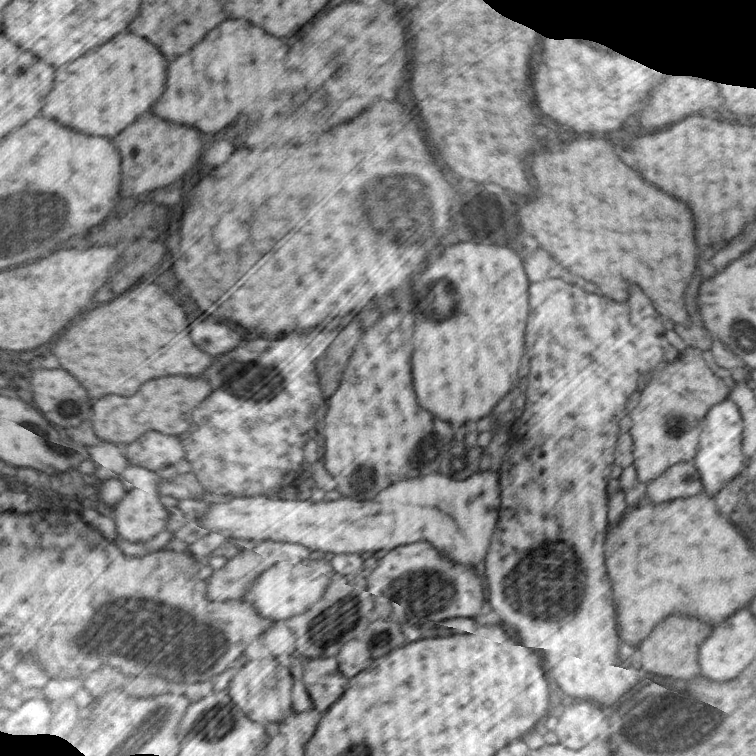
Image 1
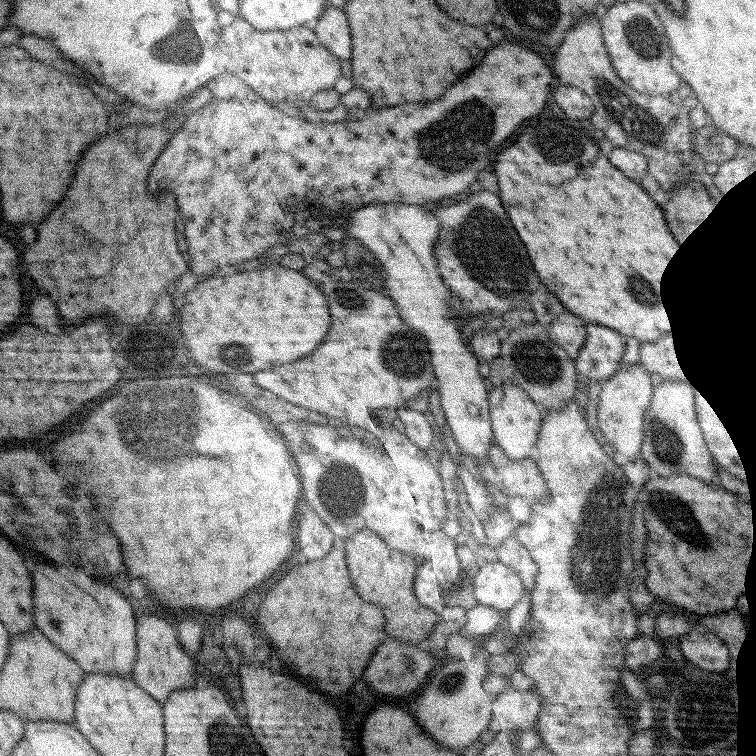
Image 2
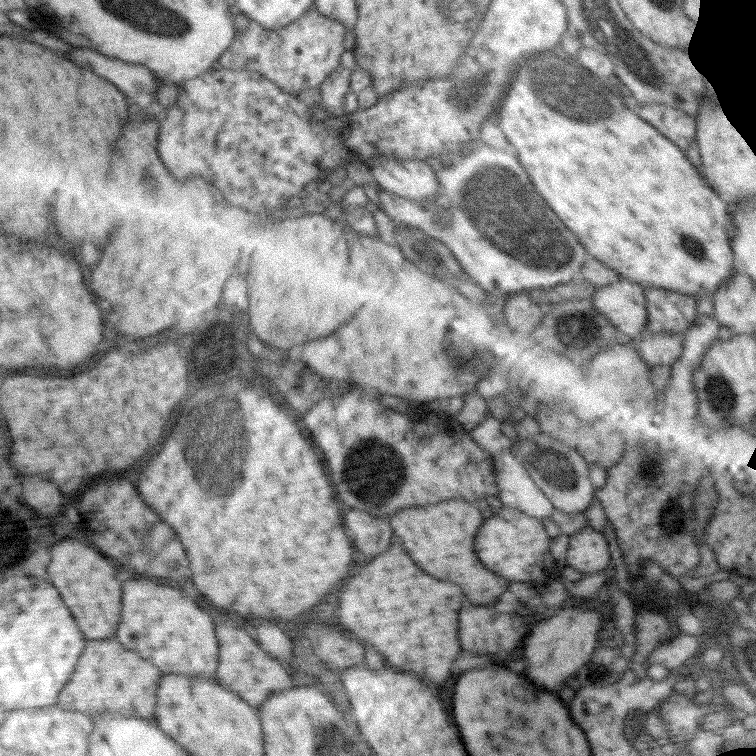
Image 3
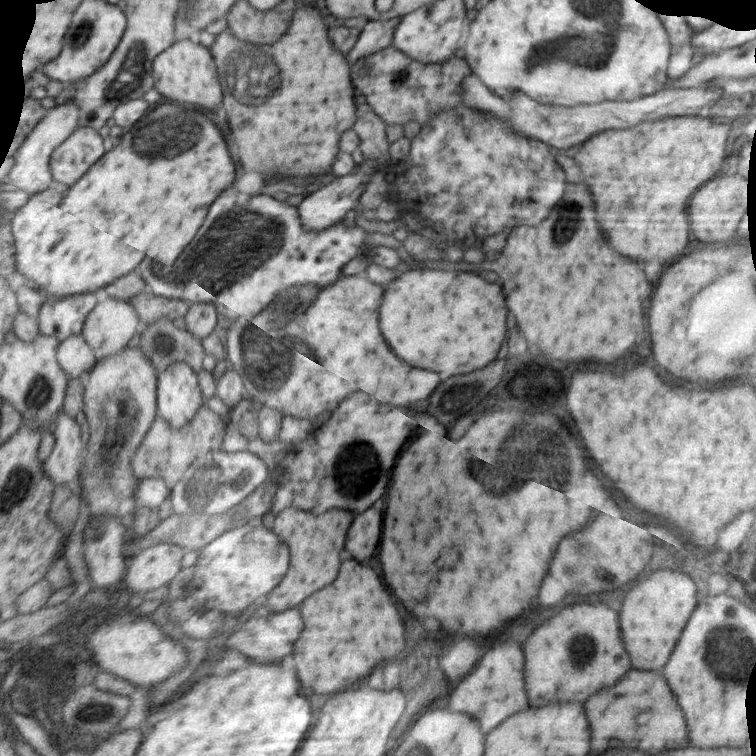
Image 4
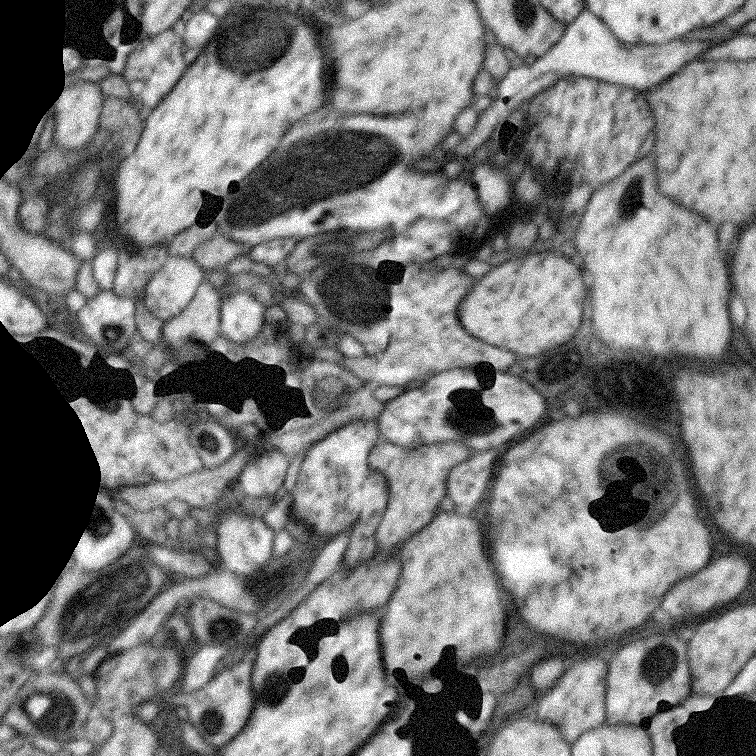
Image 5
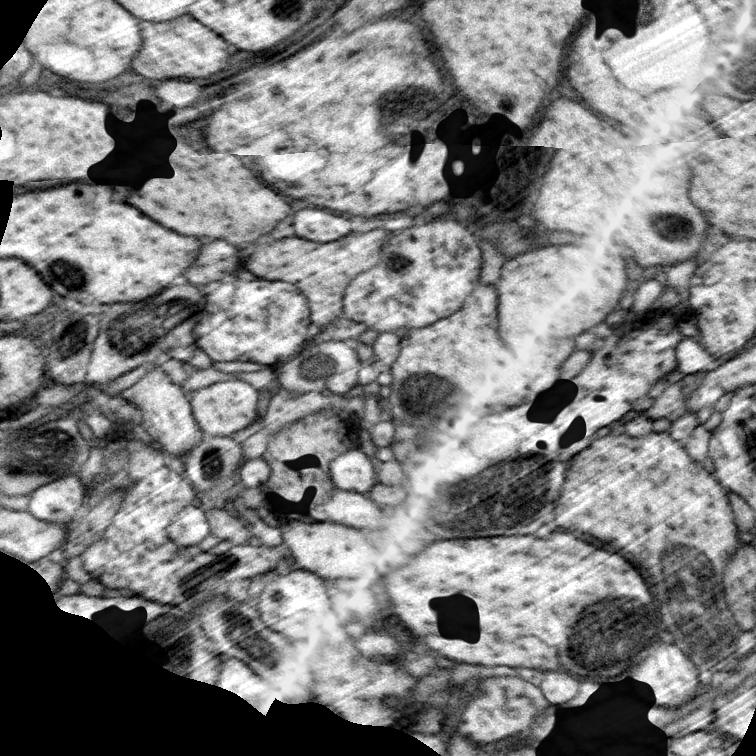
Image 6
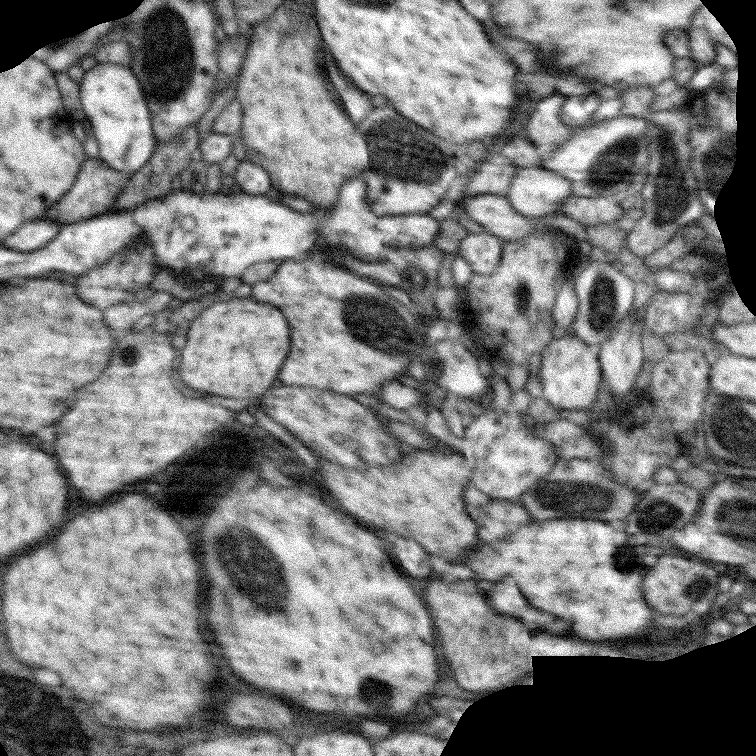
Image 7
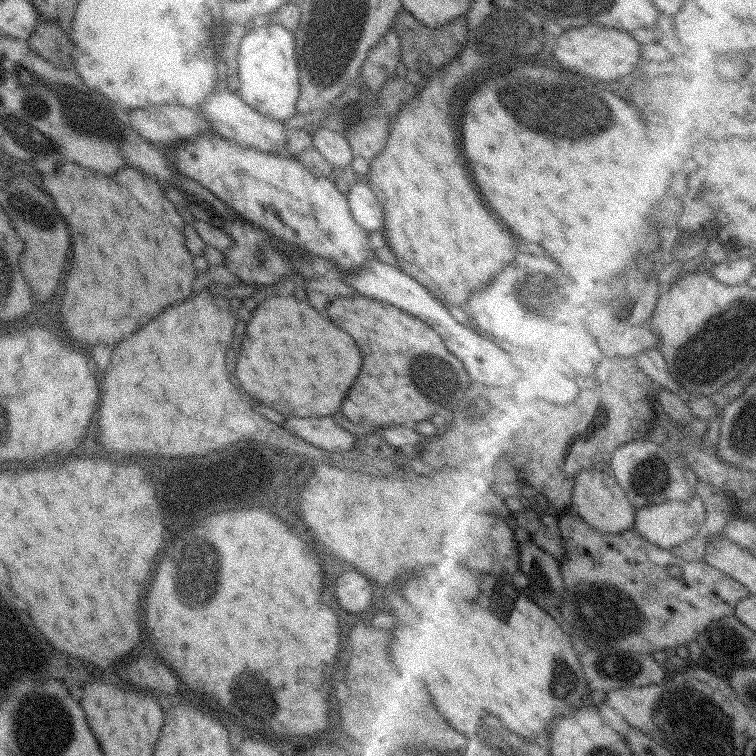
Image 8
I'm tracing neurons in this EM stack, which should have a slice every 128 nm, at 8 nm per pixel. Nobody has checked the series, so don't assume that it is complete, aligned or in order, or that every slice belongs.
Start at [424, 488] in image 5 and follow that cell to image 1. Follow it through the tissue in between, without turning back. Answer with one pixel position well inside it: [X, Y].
[161, 410]

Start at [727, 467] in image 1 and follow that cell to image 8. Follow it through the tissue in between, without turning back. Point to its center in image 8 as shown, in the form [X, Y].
[271, 80]

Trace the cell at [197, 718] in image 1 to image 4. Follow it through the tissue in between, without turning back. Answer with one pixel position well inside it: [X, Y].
[30, 377]

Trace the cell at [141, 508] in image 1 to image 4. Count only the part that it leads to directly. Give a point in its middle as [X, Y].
[152, 567]

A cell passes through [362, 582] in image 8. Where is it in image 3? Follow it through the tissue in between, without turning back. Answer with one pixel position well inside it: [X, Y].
[372, 537]

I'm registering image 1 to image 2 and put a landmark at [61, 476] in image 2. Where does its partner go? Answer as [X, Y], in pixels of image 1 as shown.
[337, 101]

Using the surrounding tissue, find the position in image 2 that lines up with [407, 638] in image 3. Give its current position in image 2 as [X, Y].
[311, 658]

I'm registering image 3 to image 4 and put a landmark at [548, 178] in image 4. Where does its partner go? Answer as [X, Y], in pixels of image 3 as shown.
[169, 144]

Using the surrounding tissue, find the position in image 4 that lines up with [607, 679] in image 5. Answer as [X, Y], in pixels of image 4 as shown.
[522, 682]

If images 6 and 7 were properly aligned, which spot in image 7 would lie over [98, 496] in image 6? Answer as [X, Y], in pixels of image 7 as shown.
[707, 350]

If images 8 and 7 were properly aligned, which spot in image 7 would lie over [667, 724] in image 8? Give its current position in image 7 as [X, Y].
[721, 540]

